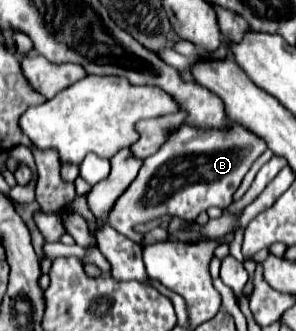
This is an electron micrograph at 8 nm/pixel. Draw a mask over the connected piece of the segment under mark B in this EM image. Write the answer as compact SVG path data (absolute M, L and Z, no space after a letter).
M233 123L227 133L181 127L155 155L143 161L137 179L117 199L113 211L109 213L109 225L119 233L129 235L135 225L147 223L165 213L195 221L199 213L213 205L227 209L241 179L265 149L267 145L263 139L255 137L237 123Z

